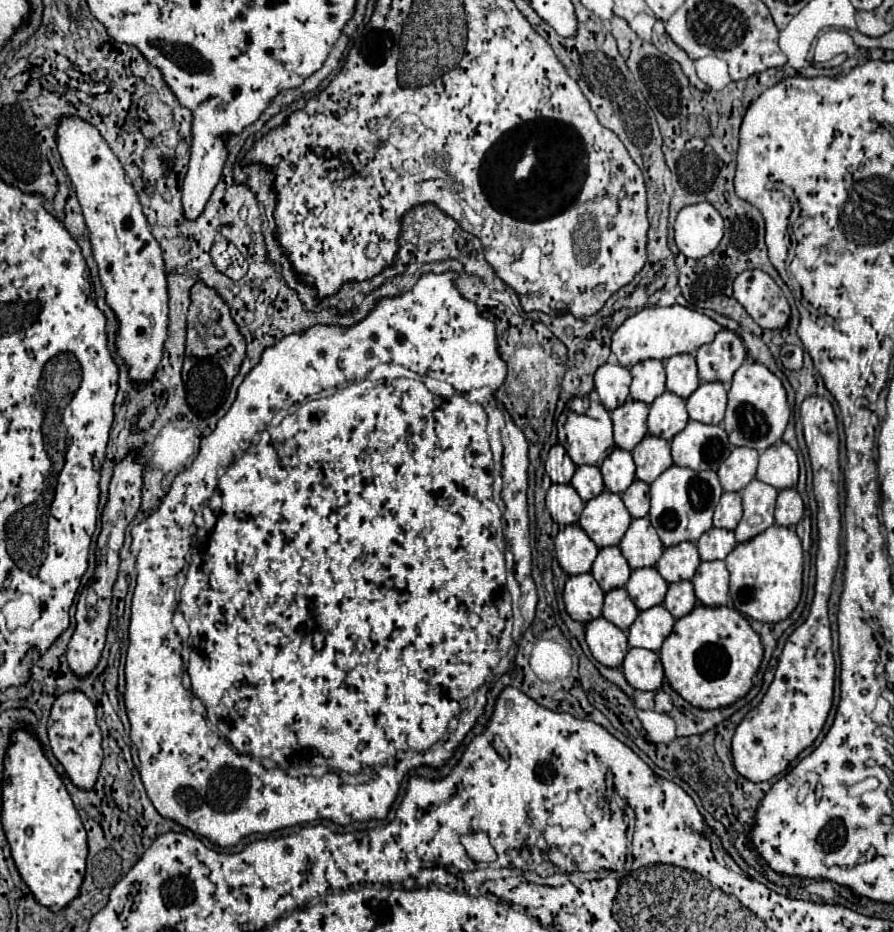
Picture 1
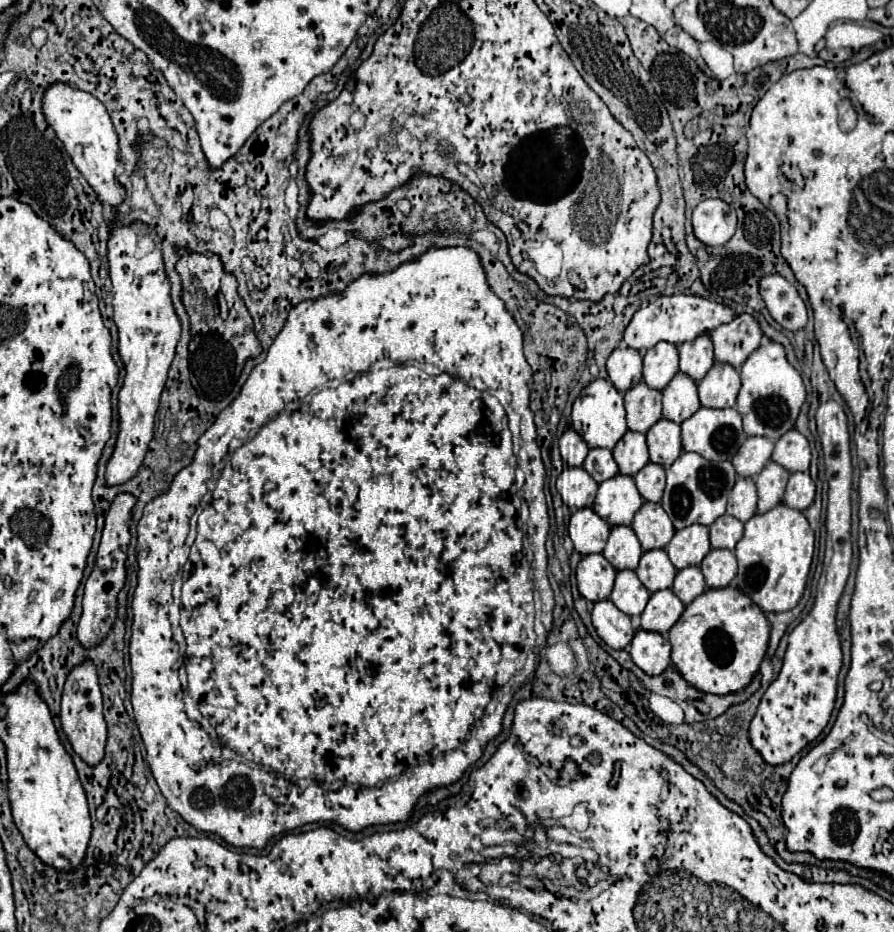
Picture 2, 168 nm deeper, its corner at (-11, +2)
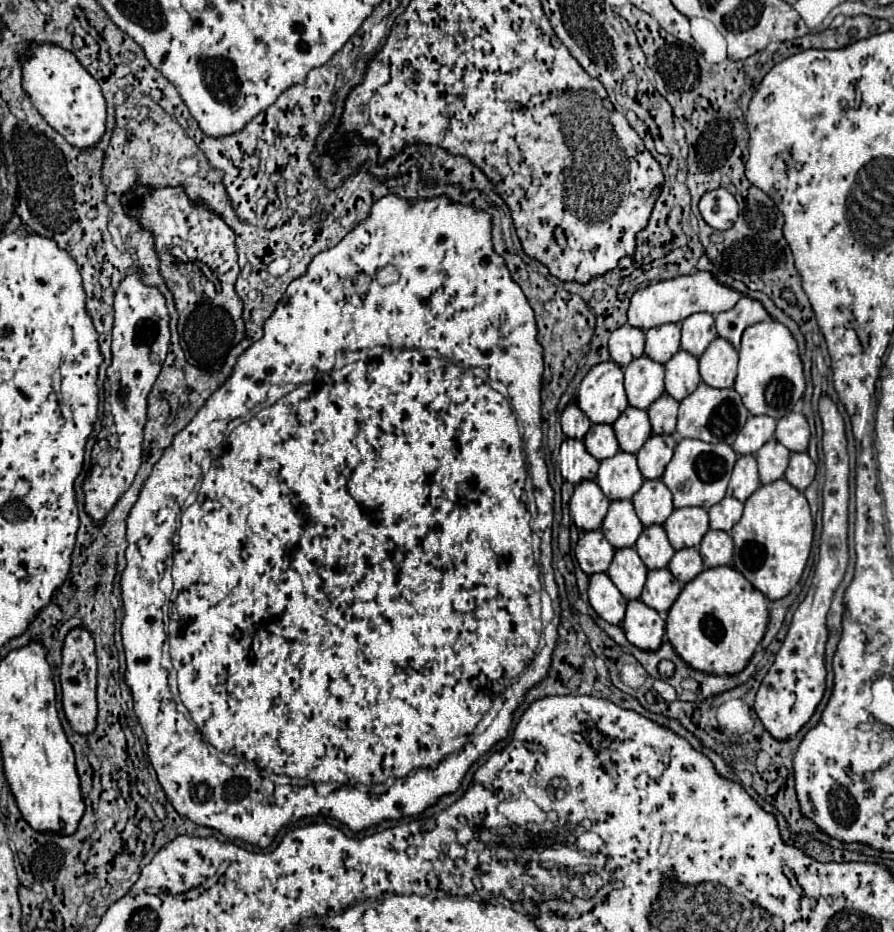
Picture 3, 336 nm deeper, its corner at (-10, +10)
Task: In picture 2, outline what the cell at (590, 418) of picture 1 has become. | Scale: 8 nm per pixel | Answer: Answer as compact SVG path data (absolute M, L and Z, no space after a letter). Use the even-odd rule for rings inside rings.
M594 379L588 383L572 405L572 427L582 435L590 447L612 449L618 439L628 431L624 415L624 395L608 379Z

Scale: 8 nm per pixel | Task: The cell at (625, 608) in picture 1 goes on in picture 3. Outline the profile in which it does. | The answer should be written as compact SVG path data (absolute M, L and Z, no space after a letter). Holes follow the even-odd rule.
M629 547L623 551L615 551L615 559L611 561L607 575L627 601L635 601L641 597L641 591L645 587L647 567L643 565L637 551Z

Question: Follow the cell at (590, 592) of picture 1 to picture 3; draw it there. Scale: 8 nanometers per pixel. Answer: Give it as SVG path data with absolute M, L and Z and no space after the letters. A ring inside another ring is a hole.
M601 531L583 533L575 547L575 557L587 575L605 573L613 561L613 555L615 549L611 547L611 543L607 543Z

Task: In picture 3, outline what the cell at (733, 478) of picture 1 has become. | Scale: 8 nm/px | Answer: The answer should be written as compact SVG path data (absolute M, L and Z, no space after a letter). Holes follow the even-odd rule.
M767 415L749 417L733 443L733 451L737 455L755 455L769 439L773 439L775 425L777 421Z

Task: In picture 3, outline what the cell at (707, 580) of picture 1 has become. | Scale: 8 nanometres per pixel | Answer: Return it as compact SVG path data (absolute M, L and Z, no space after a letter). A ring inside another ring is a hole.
M709 531L701 541L699 553L707 569L729 565L733 557L733 539L725 531Z

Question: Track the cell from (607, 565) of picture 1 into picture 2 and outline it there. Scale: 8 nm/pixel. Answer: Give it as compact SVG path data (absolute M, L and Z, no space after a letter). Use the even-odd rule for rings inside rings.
M612 527L608 543L602 553L618 571L636 569L642 557L642 547L632 527Z

